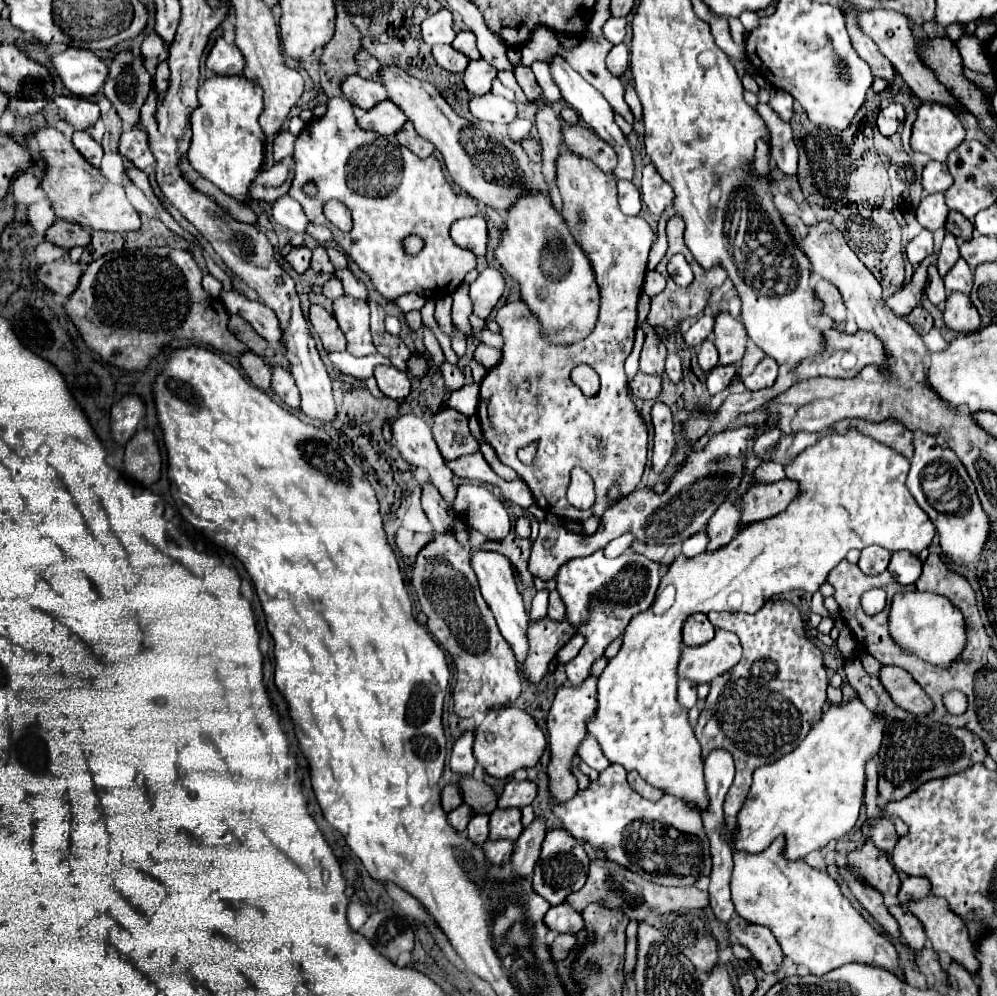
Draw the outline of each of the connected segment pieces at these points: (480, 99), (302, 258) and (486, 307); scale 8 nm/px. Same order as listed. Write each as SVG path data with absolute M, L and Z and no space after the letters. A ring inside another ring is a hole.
M484 94L484 96L470 96L468 98L470 114L478 120L486 120L492 124L508 124L516 116L516 104L508 102L502 96Z
M292 248L288 254L286 254L286 262L298 272L298 274L302 274L304 270L308 270L308 266L310 266L310 256L312 256L312 252L310 252L310 248Z
M486 268L478 274L478 278L470 284L470 300L472 314L478 318L488 318L496 302L504 292L504 276L496 268Z

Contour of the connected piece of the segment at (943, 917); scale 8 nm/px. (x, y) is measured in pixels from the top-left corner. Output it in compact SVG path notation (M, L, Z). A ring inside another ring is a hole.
M928 896L928 898L922 898L922 900L918 900L918 902L910 902L908 908L910 908L910 912L924 924L924 932L926 932L926 936L928 936L928 940L930 940L934 952L938 952L938 954L946 952L956 964L960 964L962 968L966 968L972 976L978 976L980 962L978 962L978 958L974 956L974 944L972 944L970 938L968 938L966 924L964 924L964 920L962 920L960 916L956 916L956 914L948 908L946 900L936 898L936 896Z

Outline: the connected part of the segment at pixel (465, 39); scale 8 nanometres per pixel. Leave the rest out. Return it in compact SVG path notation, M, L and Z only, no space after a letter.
M458 32L454 42L452 42L454 48L458 48L458 52L464 52L464 56L468 56L470 60L478 60L480 58L480 52L476 48L476 38L472 32Z

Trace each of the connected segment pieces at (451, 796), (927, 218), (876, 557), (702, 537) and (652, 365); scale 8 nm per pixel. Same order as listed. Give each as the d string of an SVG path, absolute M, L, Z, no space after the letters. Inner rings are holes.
M448 784L440 794L440 804L444 806L444 812L452 812L456 806L462 804L462 796L456 784Z
M930 194L930 196L922 198L922 202L916 210L916 218L926 230L934 232L944 226L948 212L950 212L950 208L944 202L944 194Z
M868 546L862 550L858 566L864 574L882 574L888 568L890 552L878 546Z
M706 530L704 532L696 532L696 536L690 536L686 542L683 542L682 554L688 558L692 558L696 554L704 552L706 546L708 546L708 534L706 534Z
M646 328L646 340L640 354L640 372L644 374L664 374L664 356L666 346L660 344L660 338L654 328Z

